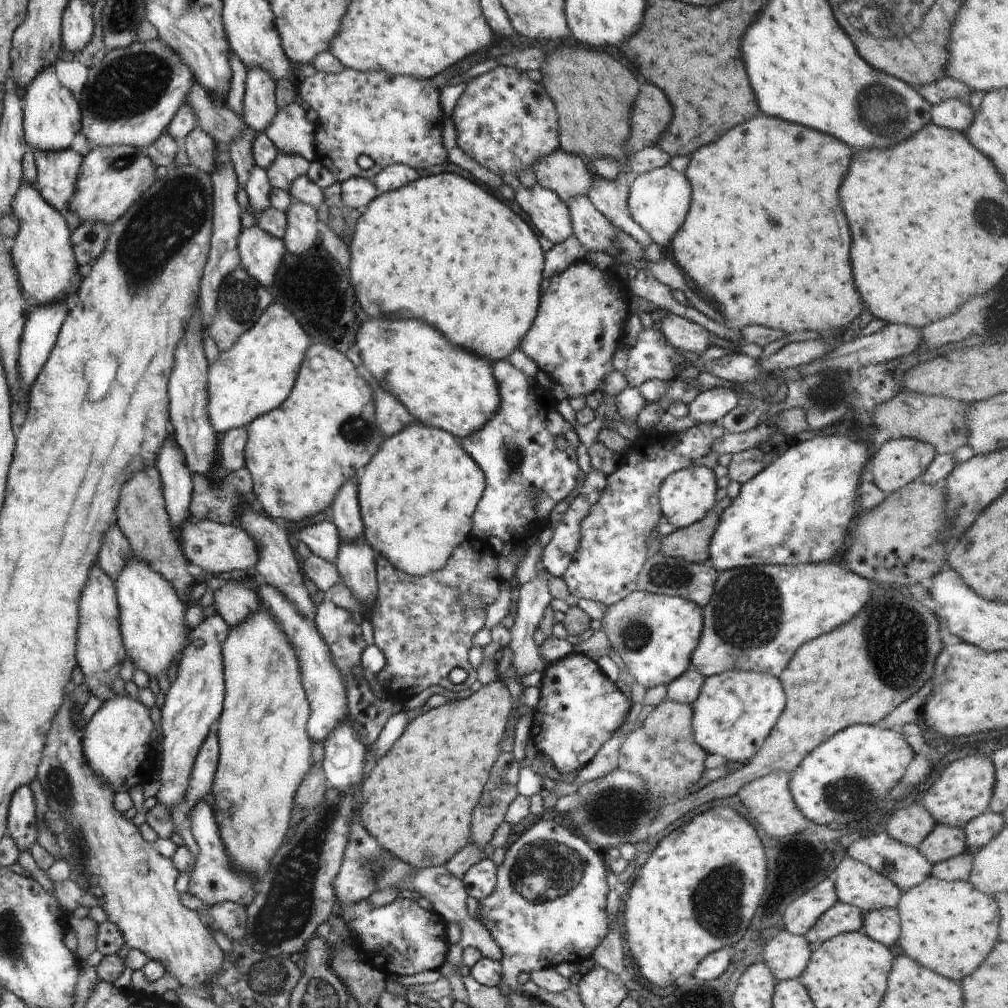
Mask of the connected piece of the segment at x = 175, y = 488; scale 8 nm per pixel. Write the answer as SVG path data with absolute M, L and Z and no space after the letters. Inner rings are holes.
M173 436L164 440L155 467L158 469L163 486L166 512L177 535L180 524L189 518L188 506L193 490L193 474L186 468L184 452L178 448Z

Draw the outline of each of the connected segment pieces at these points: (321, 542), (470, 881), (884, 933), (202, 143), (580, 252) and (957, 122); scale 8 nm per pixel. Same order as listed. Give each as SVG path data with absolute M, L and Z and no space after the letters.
M318 522L302 528L295 534L300 542L306 543L312 554L335 564L340 552L341 540L333 522Z
M487 855L480 862L477 862L468 869L462 876L464 888L467 896L482 901L483 898L490 896L497 883L497 866Z
M891 908L868 911L863 915L862 932L884 946L896 944L901 933L899 912Z
M200 127L194 128L186 140L184 148L188 155L189 164L211 174L216 168L216 143L214 139Z
M572 235L560 244L553 244L544 256L543 278L550 280L554 274L562 274L571 264L585 260L585 250L578 238Z
M956 98L944 100L940 104L933 104L930 114L931 122L936 126L957 130L961 133L968 132L975 117L975 112L972 111L970 104L956 100Z

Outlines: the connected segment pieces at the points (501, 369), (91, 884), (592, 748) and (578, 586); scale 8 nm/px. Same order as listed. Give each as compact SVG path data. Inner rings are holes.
M507 359L493 363L492 374L498 384L500 406L478 432L460 439L459 443L466 454L478 464L486 478L484 492L472 516L471 534L479 539L486 539L486 536L496 537L507 543L516 535L526 532L534 535L534 532L543 531L549 526L552 508L566 499L574 487L579 485L580 467L575 449L581 442L572 426L556 410L557 400L551 392L545 391L535 378L531 379L520 370L516 370ZM558 437L566 441L566 449L560 450L557 447ZM534 490L542 492L542 498L534 498Z
M64 696L64 706L60 706L60 714L56 714L56 722L52 722L52 734L48 734L48 750L44 748L43 758L39 764L39 777L36 778L46 796L48 808L66 822L64 834L70 842L70 856L65 860L71 870L70 880L74 884L96 896L100 900L100 908L106 912L108 921L116 924L124 937L125 944L144 952L150 960L157 960L164 966L165 972L173 976L180 986L192 987L206 991L206 982L212 980L222 964L224 952L213 936L213 933L200 920L196 911L182 904L180 893L174 887L179 872L173 861L162 857L155 845L146 842L131 820L114 808L114 791L110 784L96 771L88 766L83 751L83 740L74 726L72 710L74 704Z
M572 652L548 664L543 672L541 684L539 702L532 715L530 742L539 753L546 754L552 760L554 768L561 773L568 774L584 768L604 743L628 723L628 718L634 709L634 703L618 690L614 681L604 675L598 663L582 653Z
M700 423L685 431L675 432L664 437L644 433L638 440L629 444L629 449L619 457L618 468L607 476L608 484L606 484L600 500L588 510L586 518L580 522L580 542L574 553L573 562L568 565L566 574L563 576L569 594L576 598L589 598L594 602L612 606L638 589L637 578L644 561L648 558L646 542L662 518L658 502L658 491L662 482L673 472L693 465L695 460L700 460L712 452L710 450L712 444L716 440L720 440L725 433L721 423Z

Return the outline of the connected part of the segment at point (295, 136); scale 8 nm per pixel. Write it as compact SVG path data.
M295 100L290 106L277 109L272 124L264 130L266 136L274 143L282 154L303 156L308 162L316 161L316 142L314 129L316 123L311 123L306 117L306 111Z

